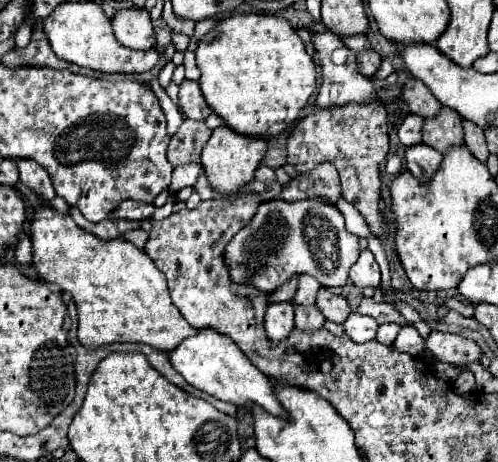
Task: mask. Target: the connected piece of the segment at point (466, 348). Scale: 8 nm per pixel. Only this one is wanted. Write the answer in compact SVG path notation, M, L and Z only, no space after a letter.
M432 331L426 339L426 349L444 363L452 365L464 365L464 363L476 363L482 357L480 347L474 341L468 341L460 335L452 333L438 333Z

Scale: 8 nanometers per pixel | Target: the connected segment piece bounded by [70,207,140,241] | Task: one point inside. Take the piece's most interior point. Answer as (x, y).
(109, 229)

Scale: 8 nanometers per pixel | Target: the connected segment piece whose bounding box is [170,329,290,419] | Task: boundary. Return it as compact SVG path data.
M198 329L198 333L194 337L184 339L176 351L170 353L170 361L174 365L174 369L196 389L232 403L236 407L244 407L250 409L252 405L260 405L262 409L266 409L270 415L274 417L284 417L290 419L288 413L282 409L280 401L276 399L274 393L274 383L256 367L252 365L246 355L236 347L236 343L232 343L230 337L220 335L212 329Z

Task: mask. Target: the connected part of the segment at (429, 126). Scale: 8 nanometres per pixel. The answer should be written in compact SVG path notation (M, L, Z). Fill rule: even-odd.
M444 107L440 115L424 121L424 145L446 153L456 145L464 145L462 119L456 111Z

